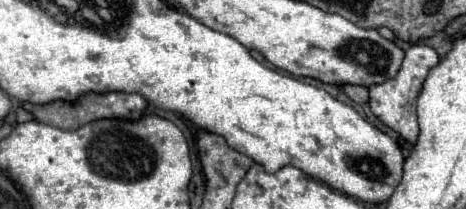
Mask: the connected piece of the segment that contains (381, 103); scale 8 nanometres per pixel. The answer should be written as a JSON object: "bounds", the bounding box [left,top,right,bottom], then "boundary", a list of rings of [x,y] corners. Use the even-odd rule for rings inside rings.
{"bounds":[369,46,439,142],"boundary":[[[411,46],[405,54],[405,60],[397,72],[395,78],[389,78],[381,84],[373,84],[369,86],[369,106],[371,112],[391,130],[395,130],[403,140],[407,142],[415,142],[417,134],[419,134],[419,126],[417,126],[417,114],[415,114],[415,102],[417,96],[421,92],[421,86],[429,74],[429,70],[439,62],[439,56],[433,48],[429,46]]]}

